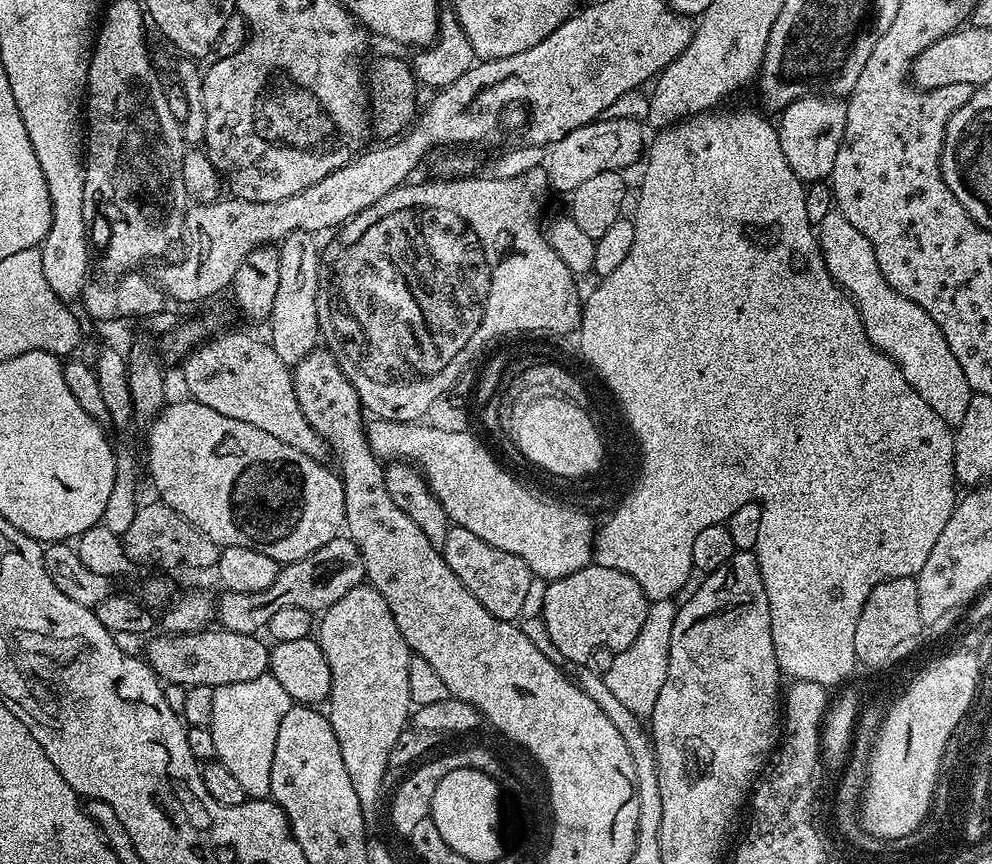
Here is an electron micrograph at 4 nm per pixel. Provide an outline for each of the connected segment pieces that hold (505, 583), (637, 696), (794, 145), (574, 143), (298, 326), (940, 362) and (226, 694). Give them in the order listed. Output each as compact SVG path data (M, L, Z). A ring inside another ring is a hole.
M455 526L449 527L442 551L446 566L454 570L458 582L462 582L462 586L466 586L466 590L470 590L494 618L515 621L516 615L527 606L534 577L530 566L526 566L518 554L506 554L506 550L498 550L498 546L482 542L478 534L470 534L470 530Z
M653 599L648 605L646 622L642 622L642 630L638 630L638 638L630 642L626 650L615 653L608 664L608 669L603 669L602 675L607 689L611 691L627 707L630 712L641 718L651 717L654 706L658 702L658 693L662 690L662 682L666 682L666 666L670 666L670 634L674 630L677 601Z
M813 94L787 104L779 113L778 131L782 142L782 154L786 154L790 170L794 170L794 174L800 180L824 182L831 177L834 158L838 158L842 134L846 130L847 109L848 105L843 99Z
M611 116L592 121L586 126L572 130L566 137L559 139L558 142L549 145L545 151L546 160L543 161L543 167L547 174L549 187L553 191L570 194L589 178L604 172L625 171L628 170L637 159L637 162L643 157L646 140L644 144L643 125L641 126L632 118L610 118Z
M295 232L278 244L278 295L274 297L274 310L266 321L266 328L274 354L278 354L278 358L290 366L302 362L306 354L317 348L321 339L316 295L320 285L322 252L318 244L316 248L316 240L317 237L311 232Z
M838 210L826 214L818 225L818 239L828 275L834 278L837 288L843 288L852 297L860 311L866 338L900 365L906 382L922 394L926 406L930 406L942 422L950 426L960 424L974 393L966 382L966 374L962 374L962 366L958 366L958 358L950 354L950 346L946 346L946 338L942 330L938 330L934 318L930 318L918 302L910 302L910 298L898 294L898 290L882 278L878 258L874 258L874 246L866 242L862 233L847 220L846 214Z
M270 674L250 678L250 682L234 682L213 690L213 716L210 729L214 738L215 759L220 760L242 782L248 798L271 797L271 767L278 728L294 701Z

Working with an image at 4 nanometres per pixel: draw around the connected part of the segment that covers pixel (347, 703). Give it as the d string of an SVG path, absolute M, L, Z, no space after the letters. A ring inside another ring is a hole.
M367 582L354 586L350 594L342 594L334 606L324 609L318 620L318 643L330 666L326 715L338 738L346 771L355 777L352 784L354 792L358 794L361 810L365 817L372 818L376 803L380 800L384 775L390 772L390 750L398 742L398 736L409 727L410 713L414 708L410 698L410 658L413 653L406 638L402 638L402 630L398 630L394 622L394 614L390 614L390 606L386 606L386 598L382 598L382 594L378 594L378 590Z

